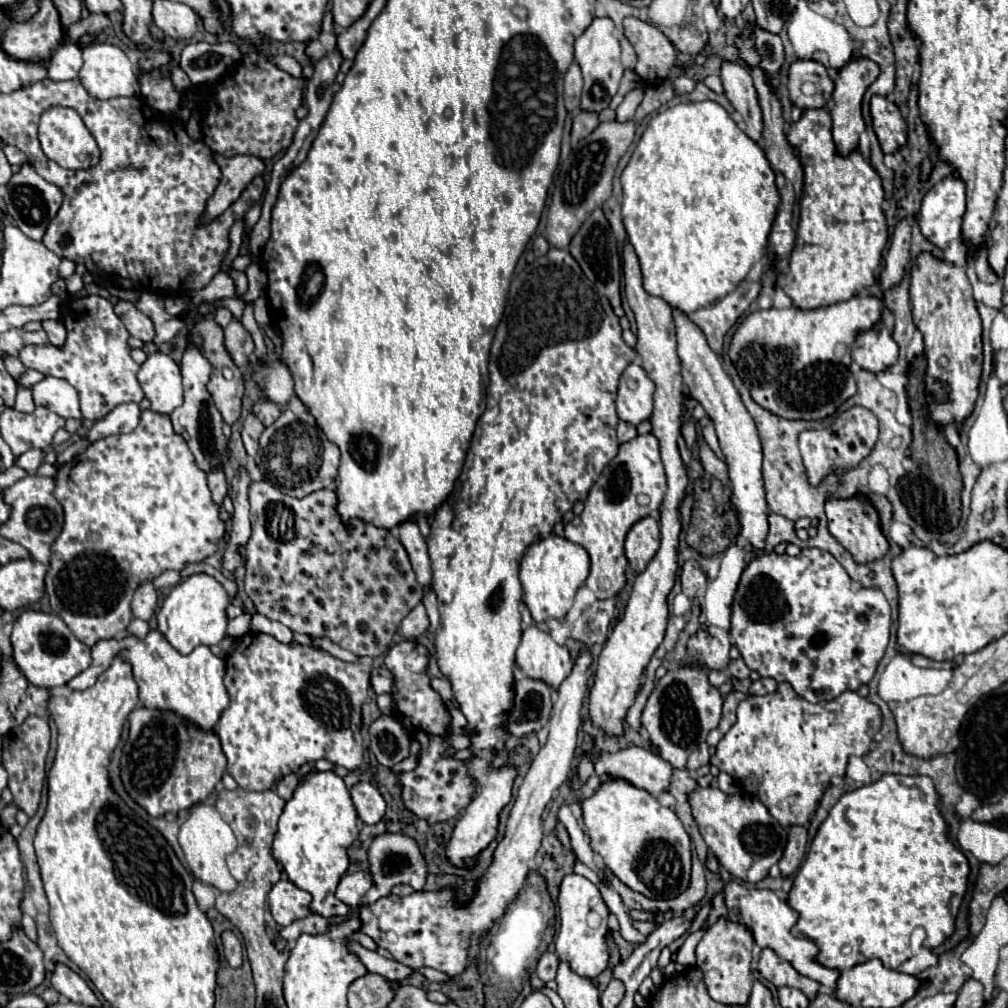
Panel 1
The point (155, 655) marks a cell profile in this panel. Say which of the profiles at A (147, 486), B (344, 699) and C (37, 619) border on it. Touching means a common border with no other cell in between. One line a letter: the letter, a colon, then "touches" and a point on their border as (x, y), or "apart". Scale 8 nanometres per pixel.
A: touches (108, 639)
B: touches (227, 692)
C: touches (85, 669)

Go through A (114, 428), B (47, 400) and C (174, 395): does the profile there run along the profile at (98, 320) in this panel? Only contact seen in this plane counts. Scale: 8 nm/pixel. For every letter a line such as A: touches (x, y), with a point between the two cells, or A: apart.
A: touches (113, 408)
B: touches (71, 386)
C: touches (139, 383)

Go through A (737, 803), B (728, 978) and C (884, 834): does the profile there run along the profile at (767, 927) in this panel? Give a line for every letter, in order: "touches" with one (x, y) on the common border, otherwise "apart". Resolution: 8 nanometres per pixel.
A: touches (735, 878)
B: touches (743, 926)
C: touches (807, 938)

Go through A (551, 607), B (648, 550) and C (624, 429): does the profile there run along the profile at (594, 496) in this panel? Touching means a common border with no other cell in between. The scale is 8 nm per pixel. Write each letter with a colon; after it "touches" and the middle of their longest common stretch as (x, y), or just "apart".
A: touches (585, 550)
B: touches (627, 534)
C: touches (628, 440)

